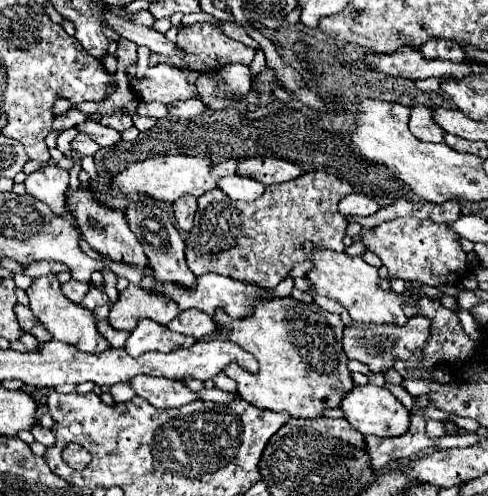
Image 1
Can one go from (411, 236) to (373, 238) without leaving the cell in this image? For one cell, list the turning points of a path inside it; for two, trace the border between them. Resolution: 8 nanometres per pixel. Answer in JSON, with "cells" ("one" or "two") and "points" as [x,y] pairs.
{"cells":"one","points":[[392,238]]}

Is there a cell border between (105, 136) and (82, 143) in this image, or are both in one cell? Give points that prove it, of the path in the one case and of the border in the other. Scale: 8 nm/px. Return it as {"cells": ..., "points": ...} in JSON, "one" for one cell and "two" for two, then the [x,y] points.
{"cells":"two","points":[[79,133],[89,135],[89,137],[93,139],[95,143],[98,143],[100,145],[100,148]]}

